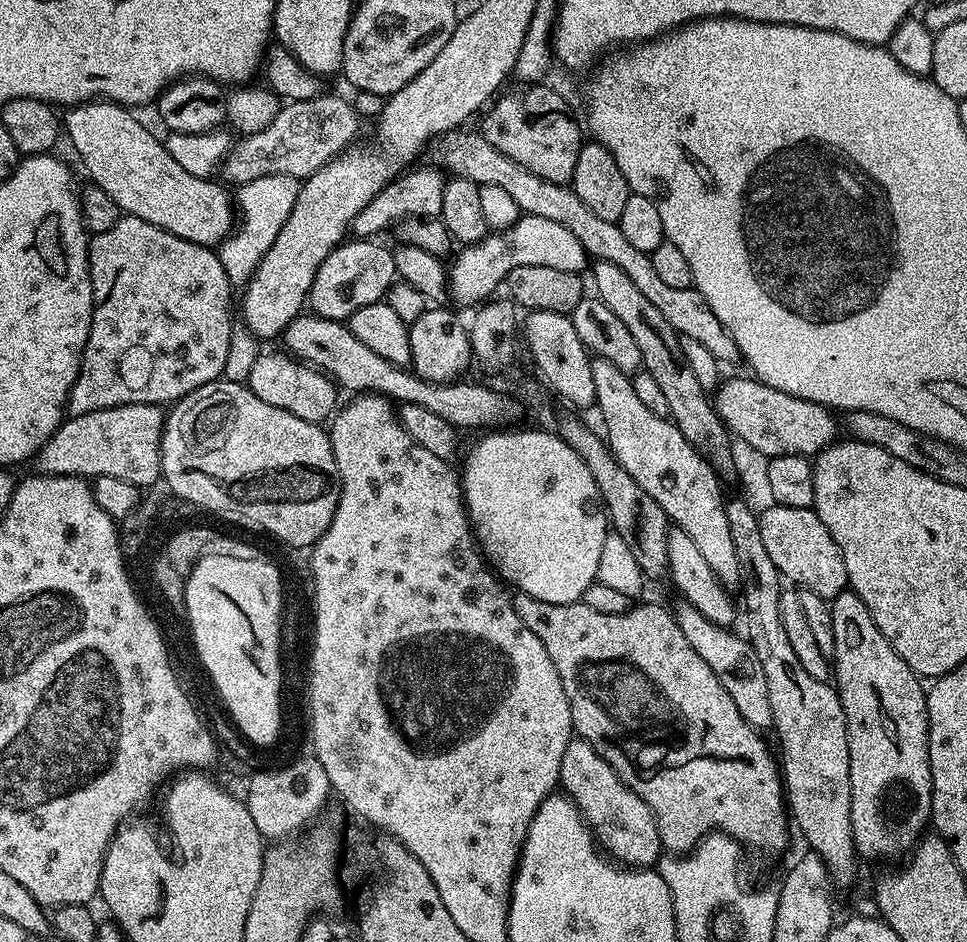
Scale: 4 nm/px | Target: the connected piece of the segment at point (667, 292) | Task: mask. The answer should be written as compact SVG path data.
M457 130L449 132L439 141L440 156L444 159L443 167L453 177L469 180L480 186L499 186L506 190L510 198L520 207L521 213L526 216L537 216L538 218L550 218L550 222L559 222L566 226L582 242L582 246L588 251L593 261L605 260L614 262L627 276L638 286L638 290L650 301L660 313L666 317L666 322L680 336L694 338L701 346L706 346L710 354L721 362L727 360L741 359L738 346L731 334L718 322L714 310L706 302L706 298L695 287L686 290L678 290L670 285L661 282L659 275L654 271L654 262L649 253L637 250L622 234L619 223L606 222L606 218L598 218L582 198L573 192L568 184L555 184L546 182L546 178L538 178L538 174L530 174L524 166L518 166L514 158L506 158L502 150L490 146L490 142L479 131L464 132L468 130Z

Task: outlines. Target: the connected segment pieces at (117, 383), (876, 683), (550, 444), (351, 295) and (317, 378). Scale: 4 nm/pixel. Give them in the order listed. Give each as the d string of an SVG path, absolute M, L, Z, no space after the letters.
M121 215L110 230L95 233L88 245L88 261L90 262L90 278L92 279L92 321L90 322L90 334L86 338L84 356L80 359L80 373L72 387L72 393L68 396L66 412L68 416L81 416L90 414L90 410L106 410L114 406L126 406L127 404L159 404L171 405L177 400L182 400L194 390L206 386L212 380L223 377L226 366L226 354L230 351L230 338L234 321L234 285L228 280L226 270L222 270L222 262L219 255L211 247L186 242L150 222L146 222L137 216Z
M851 590L839 592L831 600L832 617L834 618L834 654L830 657L834 665L834 687L840 694L842 710L846 714L846 730L850 742L850 822L852 823L852 837L856 843L856 851L868 860L892 860L895 856L903 857L915 849L918 841L925 835L932 819L932 775L930 774L930 754L928 753L928 698L926 688L921 677L917 676L906 662L902 662L899 654L886 642L882 630L874 626L874 618L870 618L870 610L866 610L866 602L858 598L858 594Z
M540 428L520 430L492 430L484 436L468 452L462 468L462 487L464 489L464 506L468 510L468 522L472 526L477 545L487 563L491 565L497 576L505 585L511 586L516 592L530 594L530 598L538 598L542 602L555 604L575 604L583 601L584 591L597 583L596 571L598 558L602 554L602 542L606 542L610 531L608 513L604 511L604 501L600 499L600 491L594 482L594 474L586 470L586 462L566 446L566 442L555 431L543 432Z
M348 238L337 246L318 266L318 274L314 274L314 286L308 295L311 311L327 320L346 322L354 314L354 310L362 310L362 306L379 304L387 297L388 287L397 279L392 248L376 244L372 238Z
M265 351L260 355L258 362L254 362L254 367L250 369L250 378L246 381L248 388L258 394L262 402L270 402L270 406L278 406L278 410L294 414L294 418L323 425L337 411L337 385L312 365L280 352Z

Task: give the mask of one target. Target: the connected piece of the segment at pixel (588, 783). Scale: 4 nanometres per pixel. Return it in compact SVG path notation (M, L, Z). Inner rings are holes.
M574 738L568 743L566 754L562 754L559 787L563 795L578 806L578 810L584 815L584 821L592 829L597 844L612 857L613 861L625 866L652 866L657 863L662 852L662 845L656 819L650 806L646 806L646 802L642 802L642 798L638 798L638 794L634 794L634 790L630 790L626 782L618 778L618 774L614 774L610 762L606 762L606 758L602 758L602 754L598 754L598 750L590 746L590 742Z

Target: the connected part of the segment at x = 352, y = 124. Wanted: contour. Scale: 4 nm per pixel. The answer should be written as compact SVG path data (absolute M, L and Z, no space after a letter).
M321 94L309 100L285 103L270 126L258 133L241 135L233 143L222 161L222 172L224 168L225 176L223 179L229 185L239 186L246 182L254 182L254 178L282 174L303 182L357 143L360 120L361 113L340 96Z

